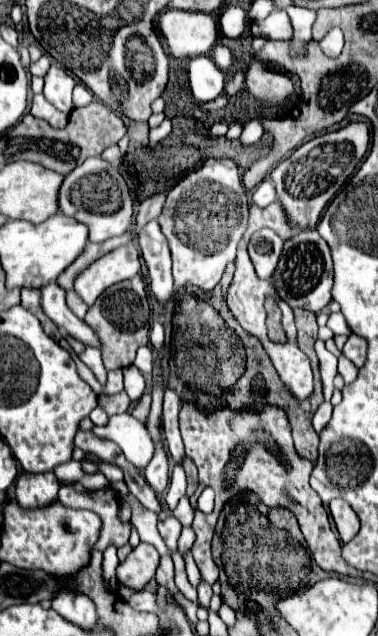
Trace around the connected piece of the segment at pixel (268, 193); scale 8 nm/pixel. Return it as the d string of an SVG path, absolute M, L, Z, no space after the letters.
M264 179L264 181L254 189L254 193L252 193L252 205L256 205L256 207L266 207L266 205L270 205L274 199L276 199L274 185L272 185L268 179Z

